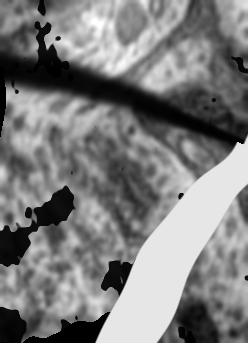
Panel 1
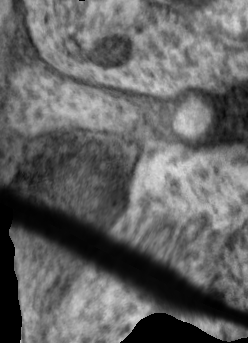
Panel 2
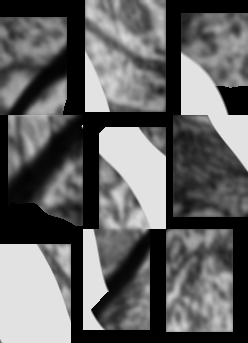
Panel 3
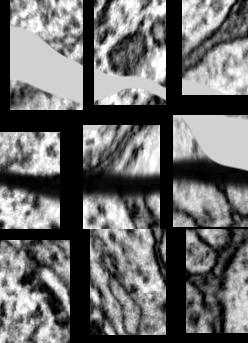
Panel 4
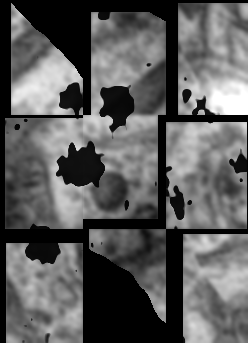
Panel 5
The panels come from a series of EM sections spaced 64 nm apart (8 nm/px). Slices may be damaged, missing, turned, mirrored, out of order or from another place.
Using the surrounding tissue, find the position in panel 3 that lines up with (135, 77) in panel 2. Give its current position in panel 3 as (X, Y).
(154, 48)

